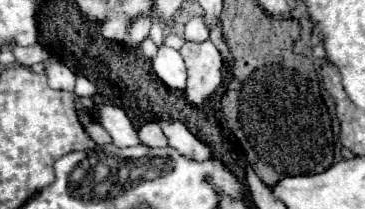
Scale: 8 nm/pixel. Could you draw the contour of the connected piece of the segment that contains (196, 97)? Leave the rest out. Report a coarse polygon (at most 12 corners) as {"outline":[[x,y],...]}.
{"outline":[[211,40],[185,42],[185,96],[201,104],[223,80],[223,58]]}

